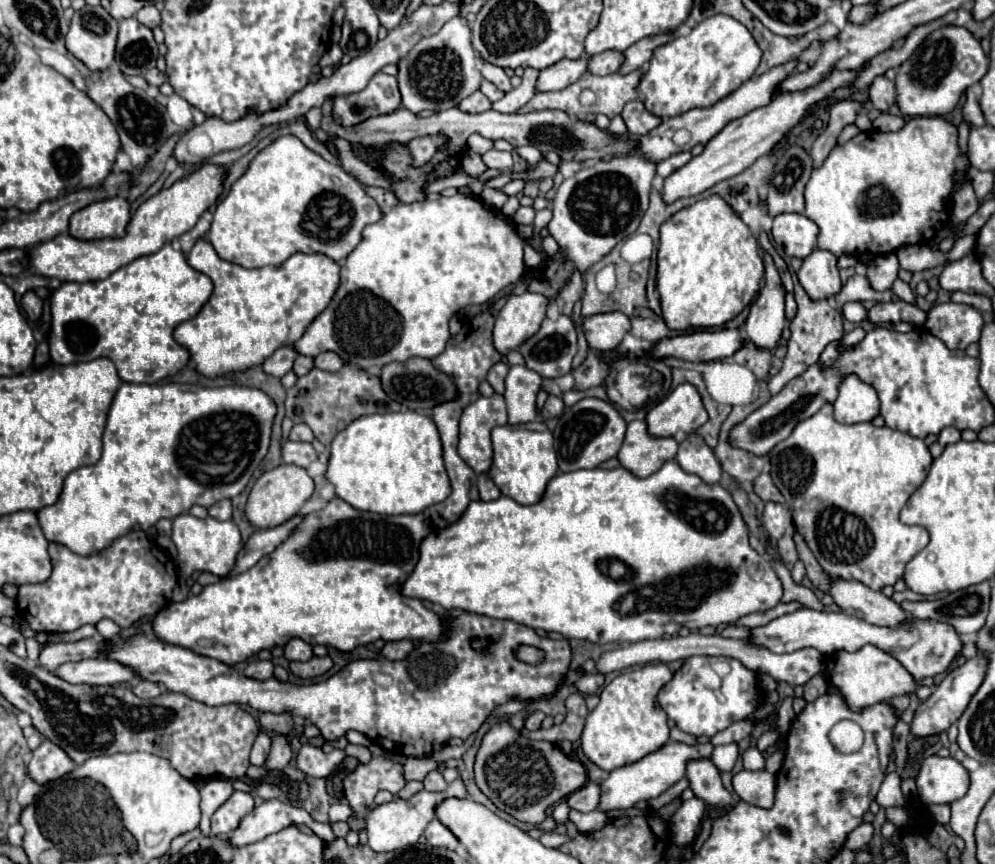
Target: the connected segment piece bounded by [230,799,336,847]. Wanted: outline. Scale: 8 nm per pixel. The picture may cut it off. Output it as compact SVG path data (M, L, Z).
M268 799L242 819L240 827L232 833L230 843L238 847L256 843L288 825L308 825L325 843L336 839L330 824L314 821L306 809L294 807L292 803L284 803L280 799Z

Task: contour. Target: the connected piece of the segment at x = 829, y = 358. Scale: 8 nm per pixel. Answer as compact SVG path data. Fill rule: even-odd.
M838 339L836 343L830 343L830 345L822 351L822 355L820 355L820 363L822 363L822 365L832 365L834 359L838 357L838 353L840 353L840 351L838 351L840 347L842 347L842 341L840 341L840 339Z

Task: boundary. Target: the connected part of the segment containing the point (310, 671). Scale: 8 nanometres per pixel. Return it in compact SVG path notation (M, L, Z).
M312 657L304 663L290 663L290 669L294 675L306 679L306 677L318 677L322 673L326 673L332 667L332 659L330 657Z

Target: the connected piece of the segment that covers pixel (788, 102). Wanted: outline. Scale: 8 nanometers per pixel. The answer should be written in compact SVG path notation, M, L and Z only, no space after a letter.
M834 69L824 81L820 81L816 87L808 87L804 91L780 91L768 105L758 107L754 111L750 111L748 115L728 123L716 137L712 137L706 143L706 149L702 151L702 155L692 157L690 163L686 163L682 169L674 171L670 177L666 177L664 189L662 189L662 197L666 203L672 203L680 197L692 197L698 195L706 189L710 189L712 185L716 185L718 181L730 179L738 173L742 173L744 169L748 169L758 157L770 153L782 139L784 135L796 127L806 115L810 115L810 111L820 105L822 101L830 99L834 95L836 89L844 89L844 87L852 87L856 81L856 71L840 71Z

